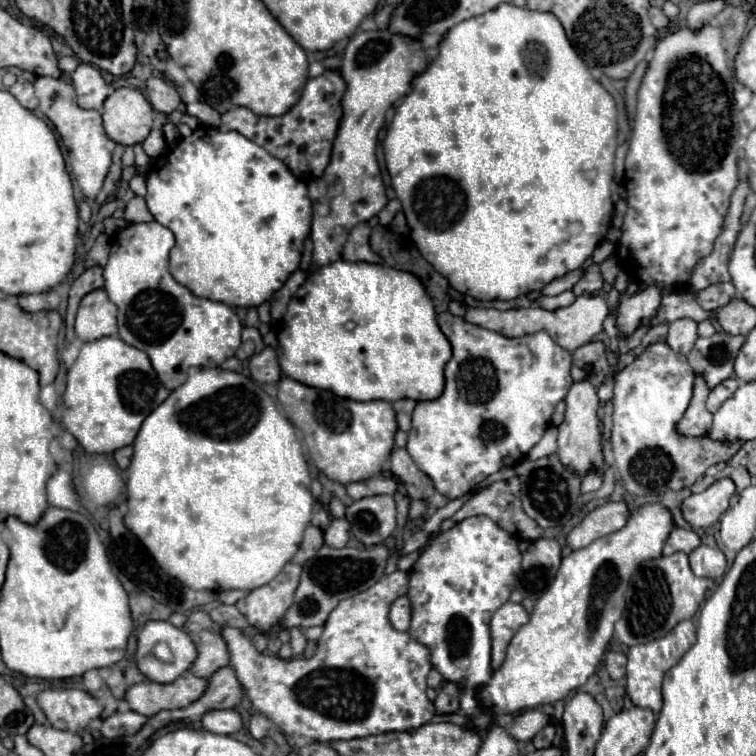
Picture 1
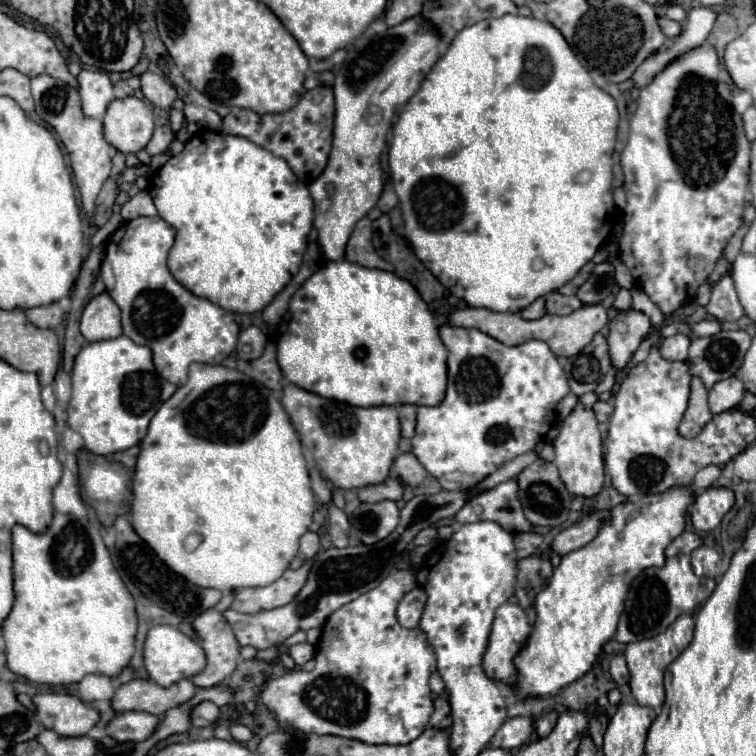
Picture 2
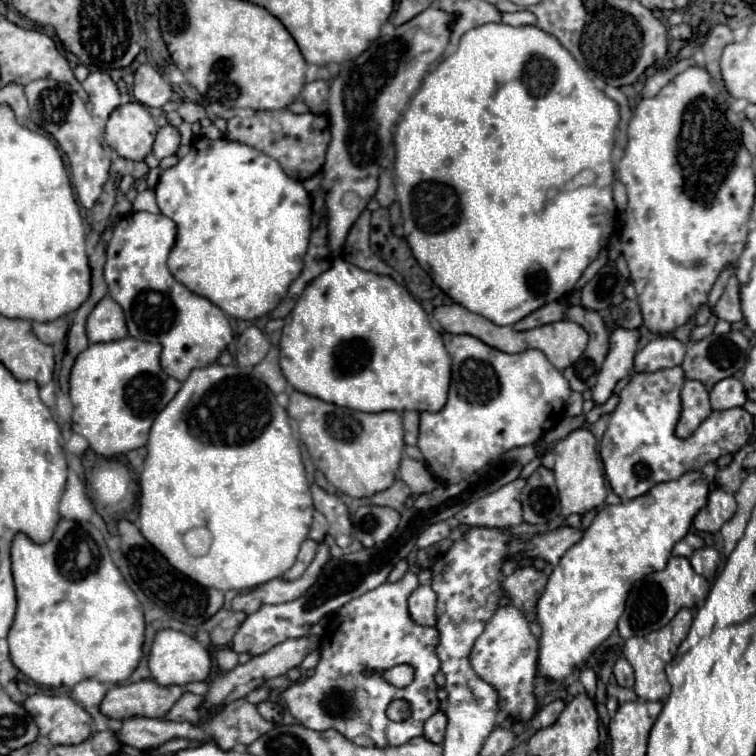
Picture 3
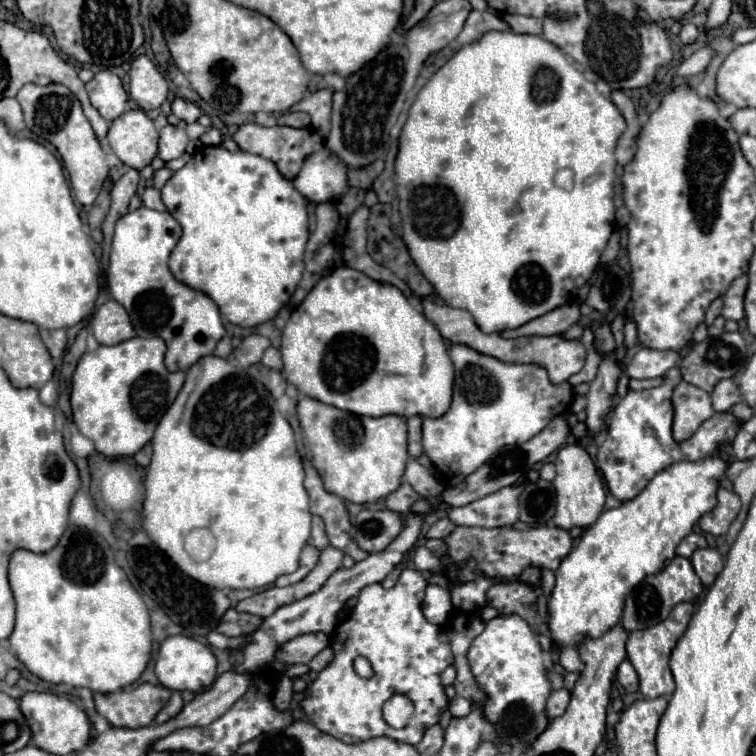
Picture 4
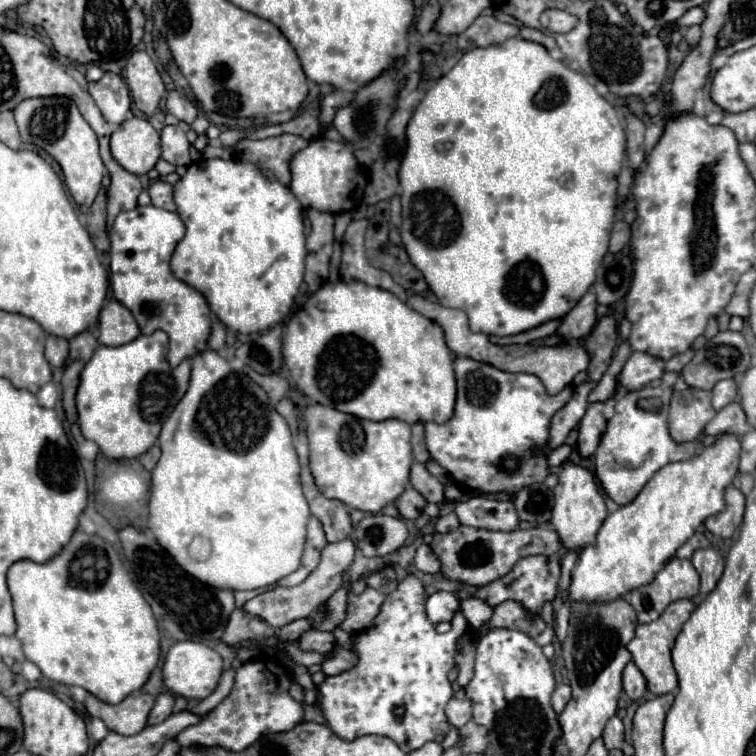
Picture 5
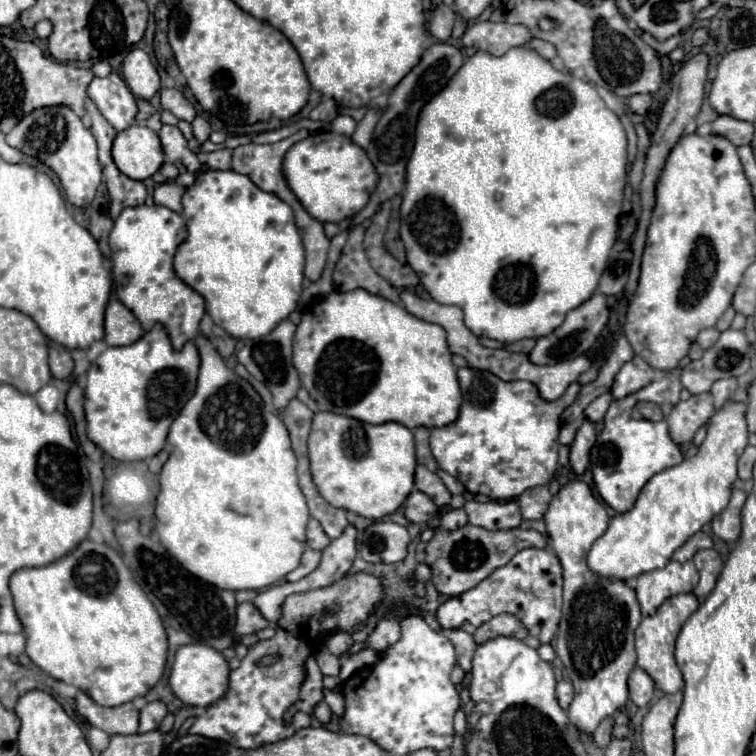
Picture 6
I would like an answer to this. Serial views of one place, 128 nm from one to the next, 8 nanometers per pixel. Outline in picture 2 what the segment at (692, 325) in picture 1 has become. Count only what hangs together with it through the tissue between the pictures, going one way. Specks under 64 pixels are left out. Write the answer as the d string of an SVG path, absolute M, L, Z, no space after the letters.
M676 334L670 338L664 338L658 346L662 358L674 362L674 360L686 360L688 358L688 346L690 346L690 338L684 334Z

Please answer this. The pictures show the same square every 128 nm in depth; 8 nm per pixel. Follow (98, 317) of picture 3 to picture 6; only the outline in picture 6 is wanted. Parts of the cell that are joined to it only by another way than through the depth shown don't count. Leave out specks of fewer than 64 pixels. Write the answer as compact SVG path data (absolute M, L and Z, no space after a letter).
M110 302L106 308L106 336L104 342L108 346L128 346L140 340L144 334L140 322L132 312L120 302Z

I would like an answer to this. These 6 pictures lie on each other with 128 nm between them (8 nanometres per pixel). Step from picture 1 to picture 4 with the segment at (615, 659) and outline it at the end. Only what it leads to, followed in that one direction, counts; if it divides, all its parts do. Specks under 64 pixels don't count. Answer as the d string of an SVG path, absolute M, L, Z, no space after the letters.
M624 660L624 662L620 664L620 668L618 668L618 672L616 672L616 678L618 678L618 682L624 686L626 692L636 692L636 690L638 690L638 674L636 674L634 666L632 666L628 660Z

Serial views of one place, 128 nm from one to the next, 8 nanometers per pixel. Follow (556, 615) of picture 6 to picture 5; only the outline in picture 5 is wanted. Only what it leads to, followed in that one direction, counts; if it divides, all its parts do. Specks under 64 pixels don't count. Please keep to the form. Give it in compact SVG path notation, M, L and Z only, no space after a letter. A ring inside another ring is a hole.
M540 554L538 556L524 556L514 564L514 568L506 576L498 578L486 586L480 586L474 592L474 596L492 608L506 602L506 600L514 600L514 602L520 602L530 614L540 614L542 606L556 598L558 580L560 580L560 560L556 556L552 556L552 558L540 556ZM436 592L426 600L426 614L434 624L450 622L458 608L460 608L460 600L450 592Z

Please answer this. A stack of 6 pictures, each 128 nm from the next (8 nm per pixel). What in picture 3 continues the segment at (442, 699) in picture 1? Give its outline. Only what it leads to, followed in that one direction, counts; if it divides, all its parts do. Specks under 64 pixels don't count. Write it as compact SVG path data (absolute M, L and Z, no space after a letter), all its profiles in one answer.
M436 712L434 716L430 716L424 722L424 738L434 742L434 744L442 744L444 730L446 730L446 716L444 716L444 712Z

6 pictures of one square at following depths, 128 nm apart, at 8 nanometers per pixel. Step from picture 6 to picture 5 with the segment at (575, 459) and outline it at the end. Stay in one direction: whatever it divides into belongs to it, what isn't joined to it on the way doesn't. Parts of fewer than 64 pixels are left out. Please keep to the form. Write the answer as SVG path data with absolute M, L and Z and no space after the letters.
M590 404L578 428L578 452L582 458L588 458L596 452L604 428L606 420L602 418L602 404Z

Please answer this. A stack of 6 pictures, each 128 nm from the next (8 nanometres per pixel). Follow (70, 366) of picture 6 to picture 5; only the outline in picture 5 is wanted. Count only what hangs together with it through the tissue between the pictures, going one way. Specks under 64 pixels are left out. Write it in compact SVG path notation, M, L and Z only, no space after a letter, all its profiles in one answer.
M48 336L46 340L46 360L50 362L52 368L64 368L68 358L68 340Z

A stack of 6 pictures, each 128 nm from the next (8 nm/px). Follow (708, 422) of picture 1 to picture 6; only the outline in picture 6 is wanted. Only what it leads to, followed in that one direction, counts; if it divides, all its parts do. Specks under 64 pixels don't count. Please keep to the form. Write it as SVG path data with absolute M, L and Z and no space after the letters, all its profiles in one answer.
M708 392L690 396L686 402L678 402L668 414L668 430L676 444L690 444L696 430L708 422L714 414L712 396Z

